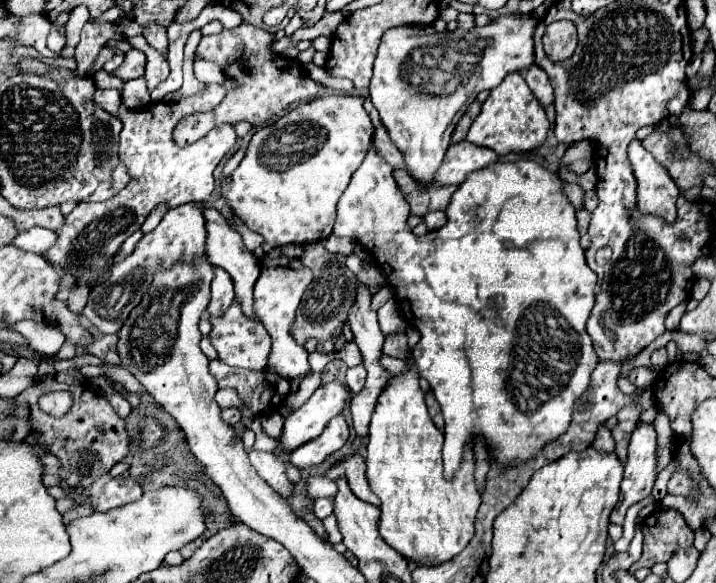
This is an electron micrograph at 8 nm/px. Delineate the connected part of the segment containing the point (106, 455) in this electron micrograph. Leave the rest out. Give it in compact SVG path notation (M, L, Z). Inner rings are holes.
M52 379L52 381L40 381L36 387L26 389L22 393L22 397L18 397L16 401L30 407L32 423L36 423L34 431L42 433L42 435L38 435L38 443L50 447L50 451L60 459L62 487L80 489L80 493L74 495L74 499L78 503L86 503L96 511L110 511L110 509L116 509L118 505L128 505L142 497L140 485L134 483L132 479L108 477L108 469L112 465L120 463L128 455L130 437L126 433L124 421L118 417L118 413L110 407L110 403L102 395L92 391L86 383L70 387L70 385L64 385L64 383L58 383L56 379ZM56 389L68 389L68 391L72 391L72 397L74 397L72 409L62 419L54 419L38 407L40 395L56 391Z

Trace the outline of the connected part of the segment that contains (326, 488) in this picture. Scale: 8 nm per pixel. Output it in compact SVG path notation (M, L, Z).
M310 475L306 479L306 489L308 489L308 497L312 497L312 499L336 495L336 483L332 479L322 477L322 475Z

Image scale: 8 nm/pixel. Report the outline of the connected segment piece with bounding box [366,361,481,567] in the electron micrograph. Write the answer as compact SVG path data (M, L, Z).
M408 363L408 373L394 375L392 383L384 389L378 399L376 411L370 423L370 437L366 445L366 477L370 489L380 499L380 519L378 519L378 533L382 539L402 553L406 559L416 561L420 567L436 567L450 559L454 559L474 537L474 517L476 509L480 507L481 496L474 485L474 457L472 451L466 449L464 465L456 473L452 481L446 481L442 475L442 431L432 423L424 393L418 385L418 371L416 365Z

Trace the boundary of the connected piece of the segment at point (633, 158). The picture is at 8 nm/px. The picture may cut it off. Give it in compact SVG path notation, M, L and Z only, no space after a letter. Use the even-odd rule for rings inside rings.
M634 139L628 149L628 157L638 181L638 209L664 217L668 223L676 219L676 199L680 195L678 185L668 177L668 171L654 161L652 153L642 147L640 139Z

